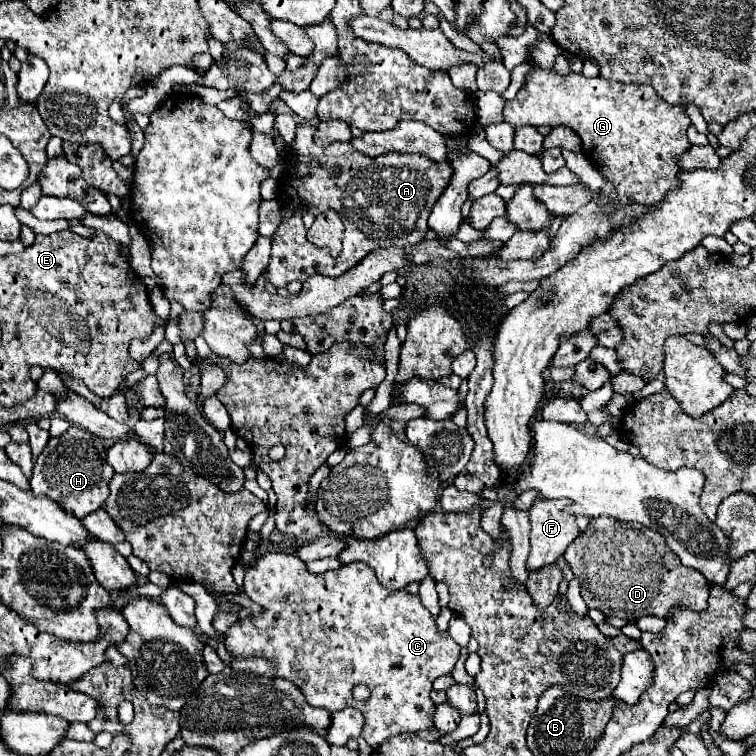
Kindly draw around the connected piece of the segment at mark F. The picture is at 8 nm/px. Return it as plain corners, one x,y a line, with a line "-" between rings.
539,500
527,510
531,520
531,552
527,568
539,570
555,564
567,546
579,536
575,516
567,514
563,510
565,506
567,500

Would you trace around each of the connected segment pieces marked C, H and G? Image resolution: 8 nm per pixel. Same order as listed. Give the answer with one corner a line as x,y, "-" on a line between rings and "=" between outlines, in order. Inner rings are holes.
269,552
265,556
261,556
257,560
255,566
251,566
247,572
245,572
245,584
243,584
243,590
245,594
261,604
265,608
265,612
259,616
259,618
245,618
237,624
233,624
227,634
225,634
225,646
227,646
227,652
233,654
233,656
241,656
241,658
247,658
251,654
255,656
261,656
261,658
267,658
267,660
273,660
277,664
277,674
281,678
287,678
291,682
295,682
299,686
299,690
303,692
303,696
307,698
307,702
311,706
317,706
317,708
325,708
329,712
337,712
337,710
343,710
345,706
353,706
357,708
365,718
365,724
362,731
362,736
367,740
367,744
371,748
379,748
379,744
383,744
389,736
393,734
399,734
399,732
419,732
419,730
425,730
425,728
431,728
433,726
433,700
429,696
431,692
431,686
433,686
433,680
443,676
443,674
449,674
453,668
455,668
455,662
459,660
459,646
455,642
451,642
449,638
443,638
439,632
437,632
437,626
435,626
435,618
429,614
429,610
423,606
419,594
409,594
405,588
399,588
399,590
389,590
389,588
383,588
375,576
375,572
371,572
371,568
367,568
365,564
349,564
349,566
341,566
339,570
335,572
325,572
325,574
311,574
305,566
303,560
299,560
295,554
291,552
-
353,684
367,684
371,688
371,696
369,700
365,702
357,702
353,696
351,696
351,688
=
77,428
67,430
59,438
49,438
47,446
35,460
31,490
35,494
43,494
57,502
67,514
75,518
83,518
95,510
99,510
109,496
109,482
115,470
105,460
105,448
101,438
91,432
83,432
=
533,68
527,76
527,84
517,92
513,102
509,100
503,110
503,120
513,124
515,128
531,124
531,126
571,126
583,140
585,152
593,158
595,166
607,180
611,180
619,192
619,200
627,200
629,196
635,198
639,204
657,204
667,196
667,192
679,186
677,174
679,158
683,152
691,148
687,138
687,128
691,126
689,116
685,114
683,106
667,104
653,88
647,86
633,86
633,84
619,84
613,80
585,78
583,74
571,72
569,76
559,76
555,70

